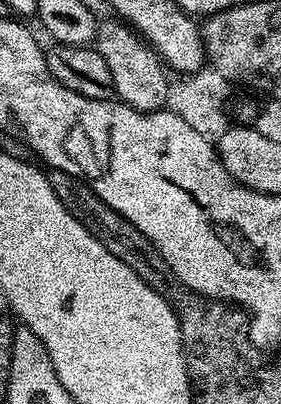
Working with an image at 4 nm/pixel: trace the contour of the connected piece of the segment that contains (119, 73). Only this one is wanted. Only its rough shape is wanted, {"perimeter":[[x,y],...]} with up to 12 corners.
{"perimeter":[[99,20],[92,45],[114,97],[165,106],[164,62],[127,24]]}

